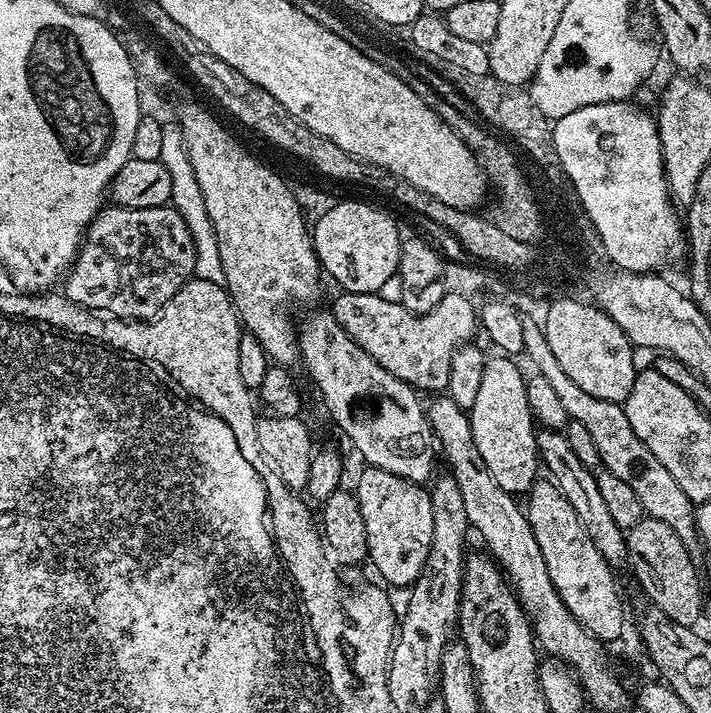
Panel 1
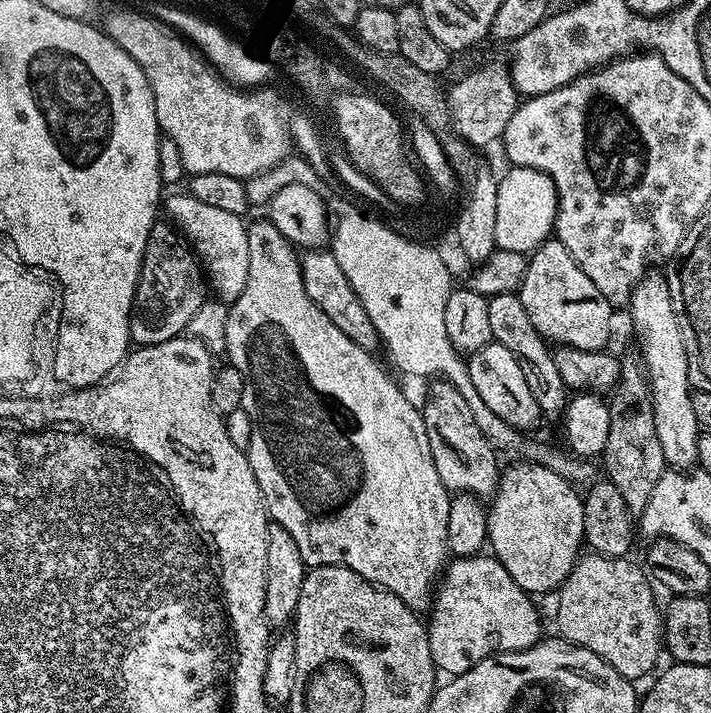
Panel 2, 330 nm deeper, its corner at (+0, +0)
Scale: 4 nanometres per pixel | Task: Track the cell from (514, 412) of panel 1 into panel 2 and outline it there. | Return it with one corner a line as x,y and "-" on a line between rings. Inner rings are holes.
525,462
509,463
501,471
500,481
490,497
490,507
487,509
488,538
491,555
506,566
506,574
522,586
529,594
536,592
555,593
570,574
578,557
581,555
584,539
584,502
581,493
574,484
566,478
559,477
546,466

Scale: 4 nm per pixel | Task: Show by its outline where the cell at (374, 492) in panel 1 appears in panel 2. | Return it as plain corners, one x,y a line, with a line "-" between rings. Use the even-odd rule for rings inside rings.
479,554
453,559
442,573
426,620
430,654
437,669
451,678
466,674
466,670
496,652
534,646
542,639
542,632
540,612
532,600
535,599
506,574
506,566
495,556

